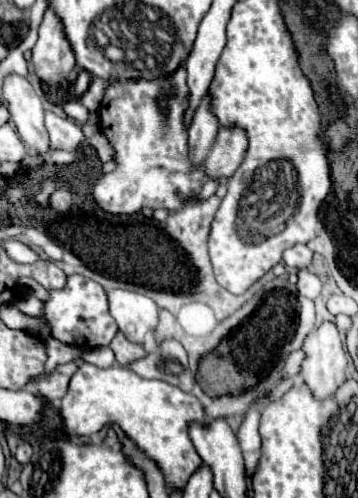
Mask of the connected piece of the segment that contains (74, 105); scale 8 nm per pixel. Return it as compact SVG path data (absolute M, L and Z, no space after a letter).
M71 100L67 104L63 104L63 110L69 118L73 118L75 122L83 124L83 122L93 122L93 124L99 124L99 116L97 116L97 110L87 110L79 100Z

